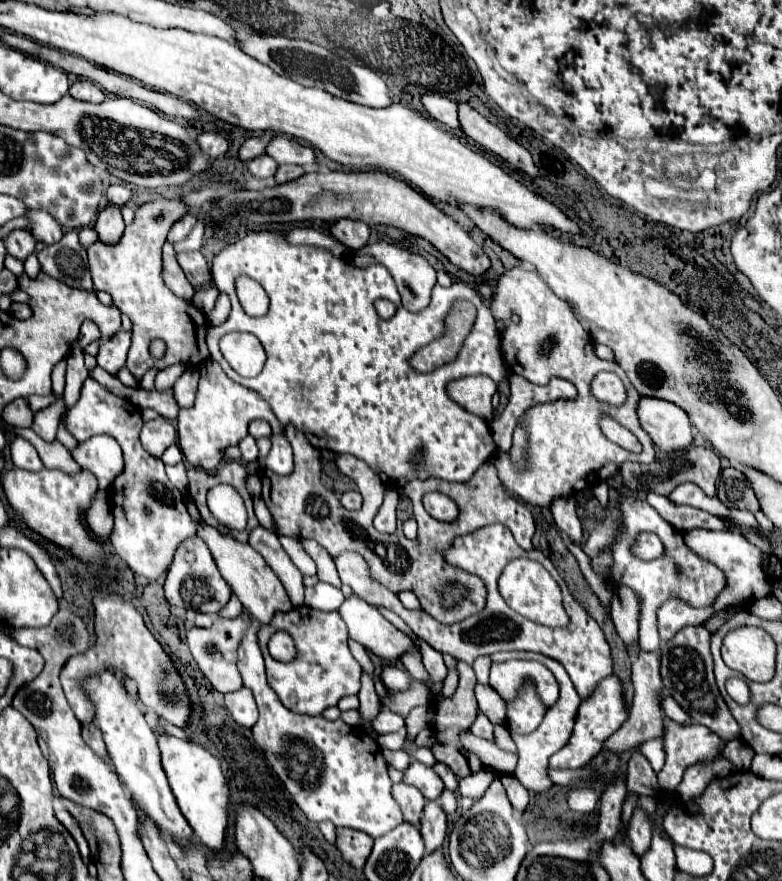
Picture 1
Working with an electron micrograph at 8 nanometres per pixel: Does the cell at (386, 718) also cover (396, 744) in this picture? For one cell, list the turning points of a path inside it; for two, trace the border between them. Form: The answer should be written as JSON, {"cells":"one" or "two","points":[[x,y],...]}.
{"cells":"two","points":[[376,735],[392,733],[398,731],[399,729],[402,729],[405,726]]}

